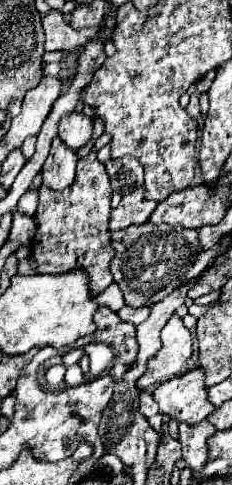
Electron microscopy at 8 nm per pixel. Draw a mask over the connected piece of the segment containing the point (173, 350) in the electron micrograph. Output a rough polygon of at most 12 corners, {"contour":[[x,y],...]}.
{"contour":[[179,316],[161,330],[163,348],[137,380],[141,390],[177,376],[193,354]]}

